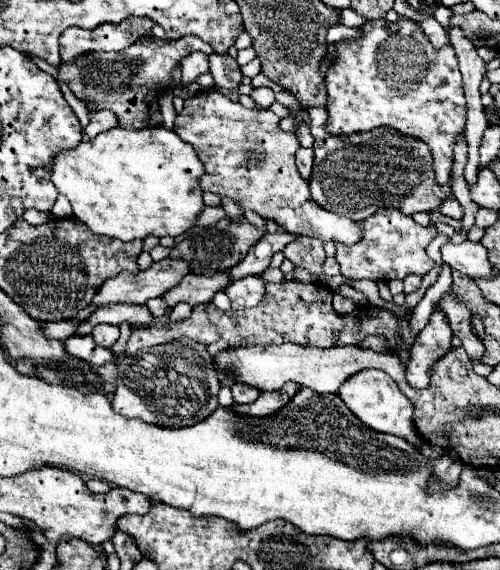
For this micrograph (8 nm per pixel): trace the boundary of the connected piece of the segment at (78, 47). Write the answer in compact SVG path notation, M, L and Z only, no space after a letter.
M129 16L121 23L103 23L95 29L67 29L59 39L61 59L69 63L85 53L123 51L135 41L151 37L153 25L155 23L149 19Z

